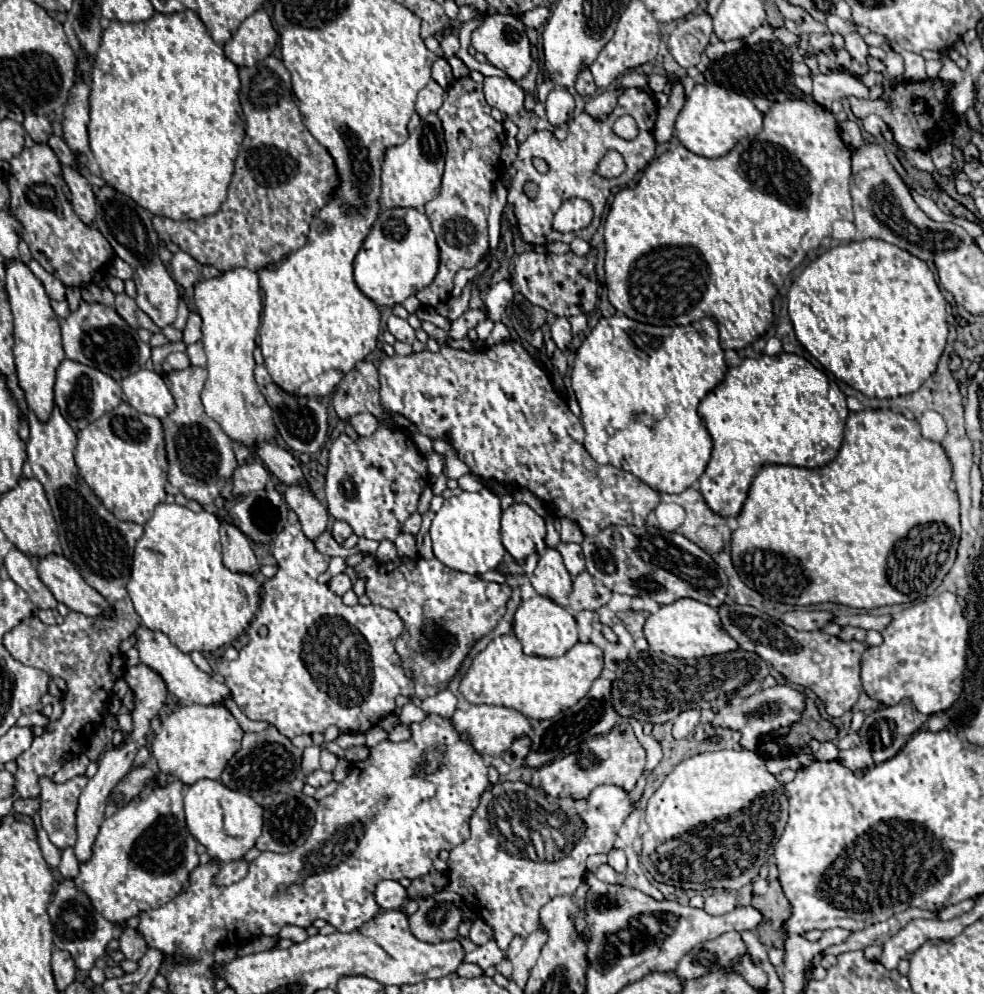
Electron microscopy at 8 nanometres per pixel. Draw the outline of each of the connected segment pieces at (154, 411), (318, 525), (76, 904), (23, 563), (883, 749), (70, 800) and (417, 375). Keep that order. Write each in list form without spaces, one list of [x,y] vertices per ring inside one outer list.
[[[138,370],[122,380],[126,402],[142,412],[156,418],[164,418],[174,410],[174,398],[164,384],[164,378],[154,370]]]
[[[290,484],[286,486],[284,494],[290,510],[294,510],[302,522],[302,530],[308,538],[318,538],[326,526],[328,526],[328,512],[326,508],[318,502],[318,498],[308,490],[304,484]]]
[[[70,878],[60,882],[60,886],[56,888],[56,892],[48,904],[48,916],[54,926],[54,946],[60,950],[68,950],[80,970],[90,970],[94,966],[94,962],[100,956],[104,956],[106,944],[112,938],[120,936],[120,928],[110,924],[106,918],[102,918],[102,914],[98,914],[98,910],[94,910],[90,898],[84,892],[80,892],[76,888],[74,880],[70,880]]]
[[[12,548],[8,552],[8,556],[4,558],[4,564],[6,564],[8,576],[30,596],[30,600],[38,608],[52,608],[54,610],[58,606],[58,600],[46,588],[46,584],[38,578],[36,566],[34,566],[34,562],[26,554],[22,554],[20,550]]]
[[[900,702],[898,706],[880,708],[866,716],[858,736],[862,746],[872,750],[876,764],[890,760],[902,750],[910,736],[924,726],[928,716],[918,714],[910,702]]]
[[[40,776],[40,816],[42,828],[48,832],[50,842],[64,850],[76,842],[76,806],[82,788],[86,786],[86,776],[76,776],[64,784],[52,782],[48,776]]]
[[[502,342],[502,344],[496,344],[496,346],[490,346],[490,348],[484,348],[480,352],[462,352],[462,350],[452,350],[448,346],[442,346],[440,352],[420,352],[420,354],[410,354],[410,356],[392,356],[392,358],[384,358],[380,362],[380,402],[384,406],[384,410],[390,410],[392,414],[402,414],[406,416],[408,420],[412,420],[416,424],[416,428],[430,436],[432,440],[436,438],[442,438],[442,440],[448,440],[458,458],[462,462],[468,464],[468,468],[472,470],[472,474],[480,476],[482,480],[496,480],[496,482],[506,482],[506,484],[518,484],[522,488],[528,488],[530,492],[534,492],[540,500],[544,500],[554,512],[556,516],[566,516],[570,518],[572,522],[576,522],[582,532],[586,536],[594,536],[598,534],[598,530],[604,530],[606,526],[614,526],[614,524],[632,524],[632,526],[644,526],[646,524],[646,516],[648,512],[652,512],[658,504],[660,504],[660,496],[656,490],[652,490],[646,482],[642,482],[640,478],[632,476],[630,472],[624,472],[620,468],[614,468],[614,466],[600,466],[590,454],[588,450],[584,448],[584,430],[582,430],[582,424],[580,420],[570,412],[568,404],[556,394],[548,374],[534,362],[534,358],[522,348],[522,344],[518,342]]]

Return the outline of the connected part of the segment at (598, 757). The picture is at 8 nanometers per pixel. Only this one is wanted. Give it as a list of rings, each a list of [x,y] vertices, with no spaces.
[[[618,722],[608,734],[594,736],[592,740],[584,742],[578,752],[568,754],[556,762],[540,766],[532,774],[532,786],[542,788],[552,798],[574,798],[584,800],[590,796],[590,792],[604,784],[616,784],[630,792],[638,778],[642,776],[646,764],[646,750],[632,734],[632,726],[628,722]]]

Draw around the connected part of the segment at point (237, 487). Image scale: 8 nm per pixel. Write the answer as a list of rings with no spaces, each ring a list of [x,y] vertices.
[[[244,464],[234,470],[234,496],[238,494],[248,494],[254,490],[264,490],[270,480],[270,472],[258,464]]]

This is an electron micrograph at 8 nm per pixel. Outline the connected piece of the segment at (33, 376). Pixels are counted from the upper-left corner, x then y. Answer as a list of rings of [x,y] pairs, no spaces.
[[[6,260],[6,292],[14,316],[14,358],[18,382],[24,390],[28,408],[36,412],[40,420],[46,420],[54,406],[54,374],[66,358],[60,340],[58,316],[50,306],[50,298],[42,282],[22,260]]]

